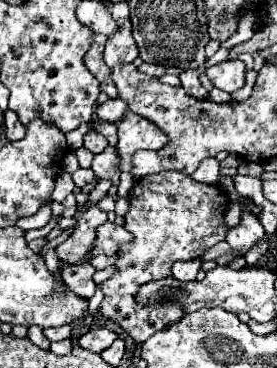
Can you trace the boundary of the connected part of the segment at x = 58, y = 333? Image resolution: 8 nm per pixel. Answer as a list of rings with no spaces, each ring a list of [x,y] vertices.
[[[61,325],[61,327],[49,327],[43,331],[49,341],[63,341],[71,337],[71,325]]]

